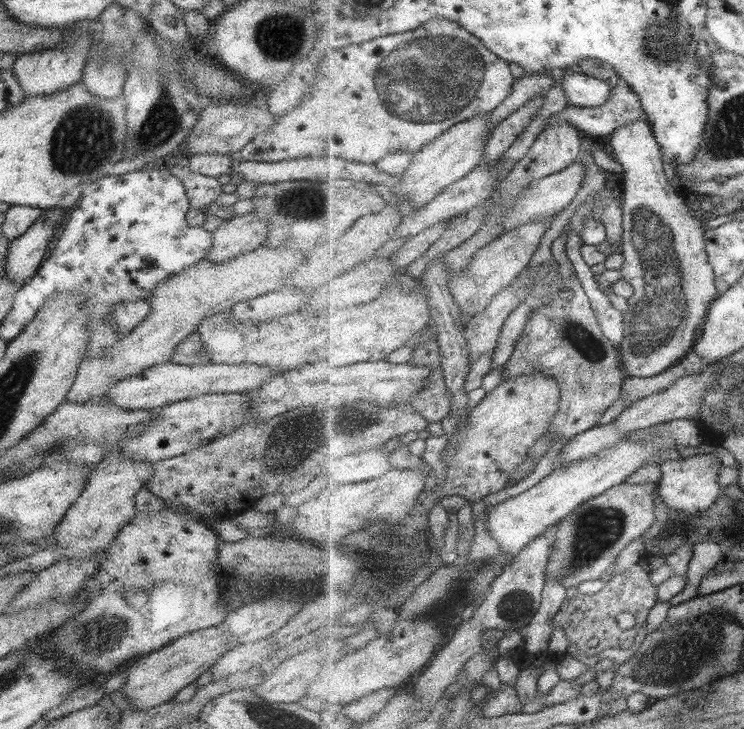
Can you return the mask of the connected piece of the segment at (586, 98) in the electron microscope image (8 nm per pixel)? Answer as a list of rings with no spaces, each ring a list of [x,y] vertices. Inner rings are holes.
[[[571,68],[564,71],[566,72],[564,88],[570,105],[586,108],[600,107],[606,104],[614,93],[615,87],[606,80],[600,80],[584,72],[572,71]]]

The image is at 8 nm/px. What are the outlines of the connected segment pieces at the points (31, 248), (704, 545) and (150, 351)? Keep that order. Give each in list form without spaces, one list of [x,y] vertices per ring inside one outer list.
[[[60,206],[42,209],[36,222],[22,236],[11,240],[2,278],[17,284],[30,280],[42,265],[51,240],[56,238],[54,230],[62,218],[64,210]]]
[[[702,542],[695,546],[693,561],[690,563],[688,584],[684,590],[671,600],[672,605],[682,604],[694,600],[700,594],[700,585],[710,572],[710,569],[718,567],[725,558],[725,549],[718,542]]]
[[[264,244],[253,252],[239,255],[233,260],[221,264],[202,260],[192,267],[187,267],[178,275],[169,276],[169,280],[161,283],[149,297],[150,314],[139,326],[130,331],[120,342],[112,344],[110,350],[98,354],[96,358],[82,359],[77,370],[76,380],[72,384],[70,393],[66,396],[66,402],[88,403],[96,400],[96,398],[100,398],[102,394],[105,394],[110,386],[124,379],[124,377],[138,374],[154,365],[167,363],[171,360],[178,343],[186,340],[190,334],[197,332],[204,320],[211,318],[214,314],[219,314],[219,312],[229,311],[234,304],[252,300],[282,288],[285,281],[284,276],[290,276],[292,268],[297,266],[298,262],[300,262],[298,252],[290,252],[288,248],[270,248]]]

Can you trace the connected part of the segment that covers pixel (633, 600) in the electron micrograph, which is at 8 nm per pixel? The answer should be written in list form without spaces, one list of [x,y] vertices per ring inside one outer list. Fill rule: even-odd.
[[[638,563],[626,569],[622,575],[616,575],[614,582],[608,583],[606,588],[598,594],[588,595],[579,592],[573,599],[567,599],[558,617],[554,617],[554,628],[566,628],[571,646],[567,654],[576,655],[587,661],[592,661],[606,648],[632,648],[636,644],[636,634],[648,622],[650,610],[658,604],[658,587],[652,583],[651,570],[647,563]],[[622,612],[631,612],[635,615],[636,626],[622,630],[618,624],[618,616]]]

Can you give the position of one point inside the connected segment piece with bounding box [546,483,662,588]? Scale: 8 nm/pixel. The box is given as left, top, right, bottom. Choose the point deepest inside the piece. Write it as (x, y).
(588, 541)

